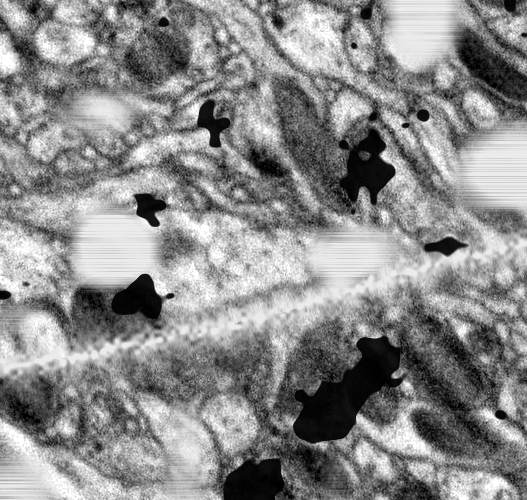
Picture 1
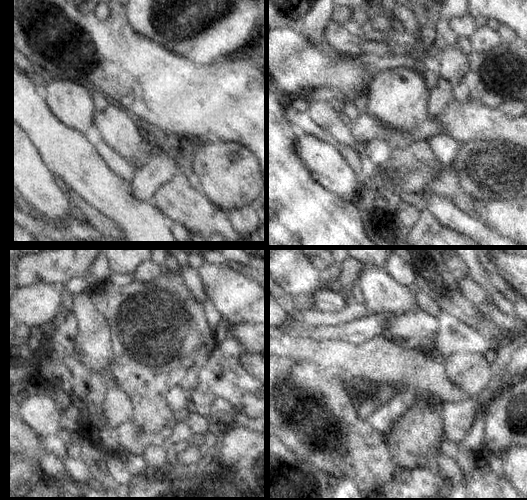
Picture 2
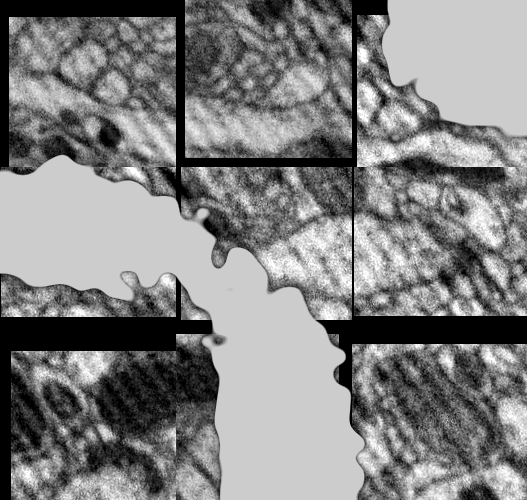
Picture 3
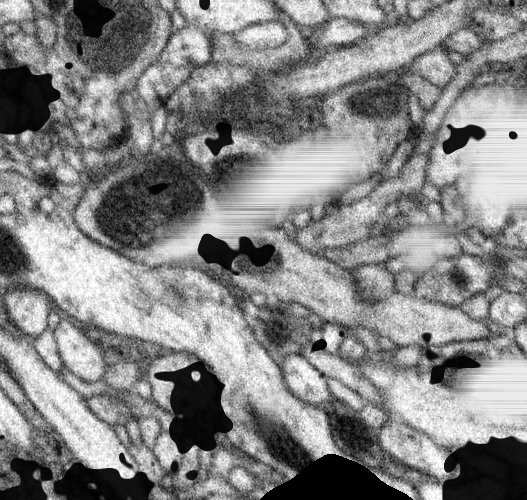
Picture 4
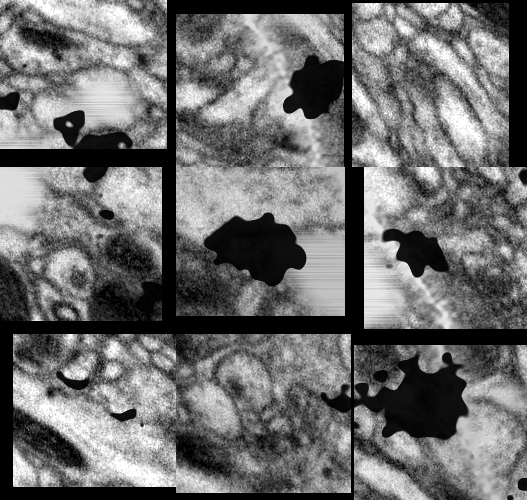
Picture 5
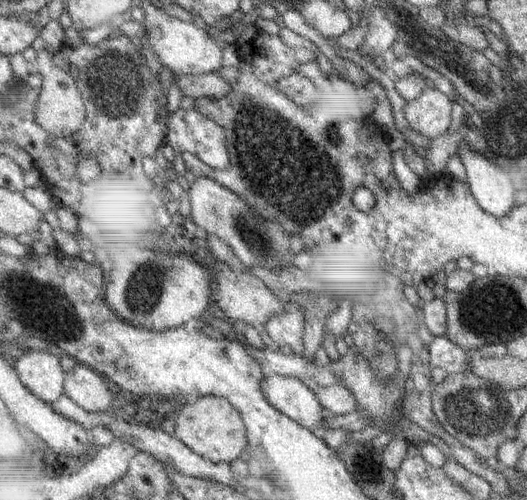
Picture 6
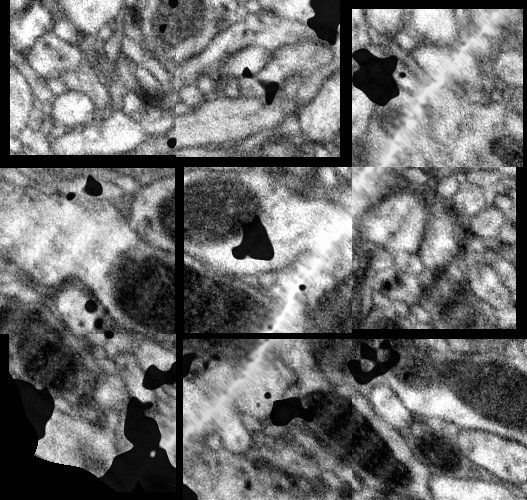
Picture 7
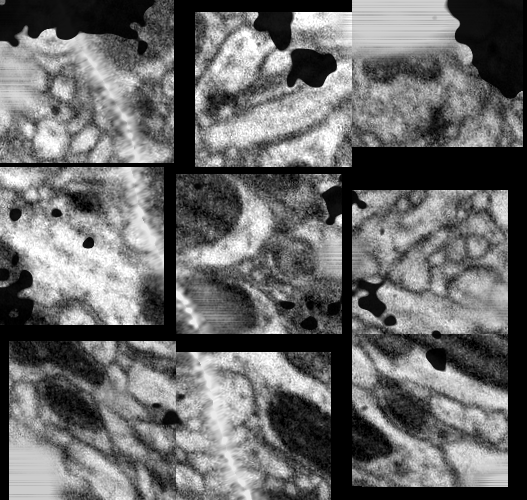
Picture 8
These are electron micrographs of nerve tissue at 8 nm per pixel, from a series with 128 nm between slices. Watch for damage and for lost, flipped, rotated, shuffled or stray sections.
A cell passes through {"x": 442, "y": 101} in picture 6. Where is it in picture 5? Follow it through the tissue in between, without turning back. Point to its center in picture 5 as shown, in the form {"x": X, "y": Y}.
{"x": 498, "y": 57}

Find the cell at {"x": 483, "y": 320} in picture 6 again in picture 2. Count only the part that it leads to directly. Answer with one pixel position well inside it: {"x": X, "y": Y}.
{"x": 508, "y": 73}

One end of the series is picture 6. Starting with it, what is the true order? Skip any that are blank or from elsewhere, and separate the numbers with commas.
6, 2, 4, 8, 7, 1, 5, 3

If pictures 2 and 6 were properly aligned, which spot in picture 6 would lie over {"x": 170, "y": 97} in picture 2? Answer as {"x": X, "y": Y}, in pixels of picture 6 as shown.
{"x": 144, "y": 357}

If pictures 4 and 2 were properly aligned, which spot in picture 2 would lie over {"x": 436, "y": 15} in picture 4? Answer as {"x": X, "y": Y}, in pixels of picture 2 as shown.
{"x": 478, "y": 314}

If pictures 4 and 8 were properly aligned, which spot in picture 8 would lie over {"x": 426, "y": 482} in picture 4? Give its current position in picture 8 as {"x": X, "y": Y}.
{"x": 474, "y": 448}

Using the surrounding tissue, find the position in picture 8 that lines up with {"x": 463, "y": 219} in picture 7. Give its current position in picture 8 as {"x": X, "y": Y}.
{"x": 433, "y": 227}

